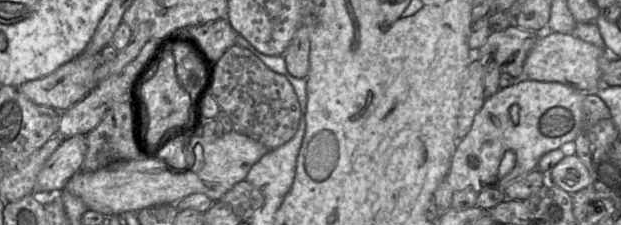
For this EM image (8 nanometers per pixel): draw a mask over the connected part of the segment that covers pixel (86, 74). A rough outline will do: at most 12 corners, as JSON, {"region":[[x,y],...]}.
{"region":[[86,54],[18,87],[27,99],[65,111],[99,82],[101,55]]}

